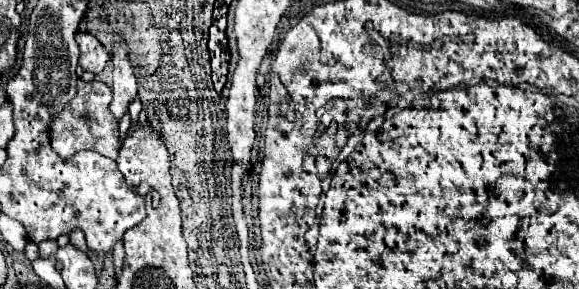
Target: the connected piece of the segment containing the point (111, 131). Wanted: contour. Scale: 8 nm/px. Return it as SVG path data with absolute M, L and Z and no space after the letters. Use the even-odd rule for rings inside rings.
M93 82L87 84L87 94L77 94L59 116L53 116L49 124L49 136L51 136L51 148L63 158L69 160L75 152L81 150L95 150L111 160L117 160L117 152L121 148L119 140L119 124L115 116L111 116L109 104L111 104L111 88L103 82L99 82L99 88L93 92ZM89 114L89 118L85 118Z

